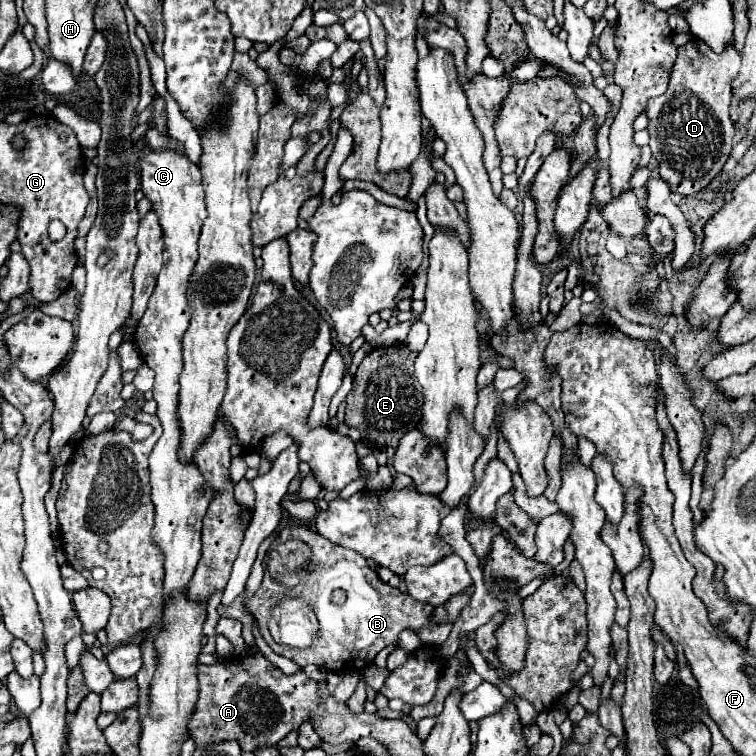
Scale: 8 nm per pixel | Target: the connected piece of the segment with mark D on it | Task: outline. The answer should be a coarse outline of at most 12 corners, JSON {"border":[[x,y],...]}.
{"border":[[733,44],[679,48],[651,98],[649,146],[681,196],[733,148]]}

